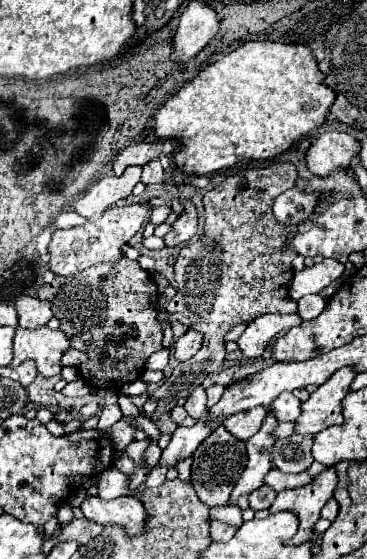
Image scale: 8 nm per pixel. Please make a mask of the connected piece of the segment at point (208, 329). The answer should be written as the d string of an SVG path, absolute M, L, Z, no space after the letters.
M272 164L228 176L204 196L204 234L198 242L186 244L176 258L176 296L165 299L161 295L159 300L160 308L186 316L190 328L204 334L202 348L194 358L178 364L160 386L154 386L152 398L188 398L208 374L222 368L224 336L228 330L268 312L290 314L296 310L296 302L290 298L292 258L296 254L286 246L292 228L278 224L272 214L274 198L292 188L296 178L294 164Z

